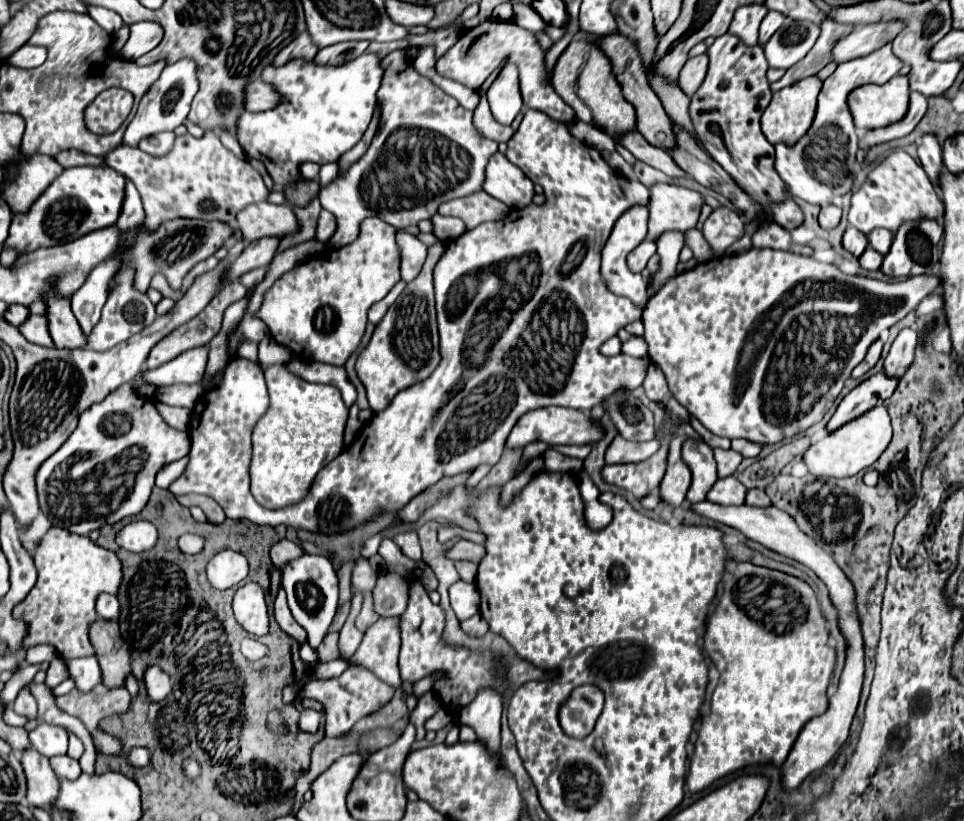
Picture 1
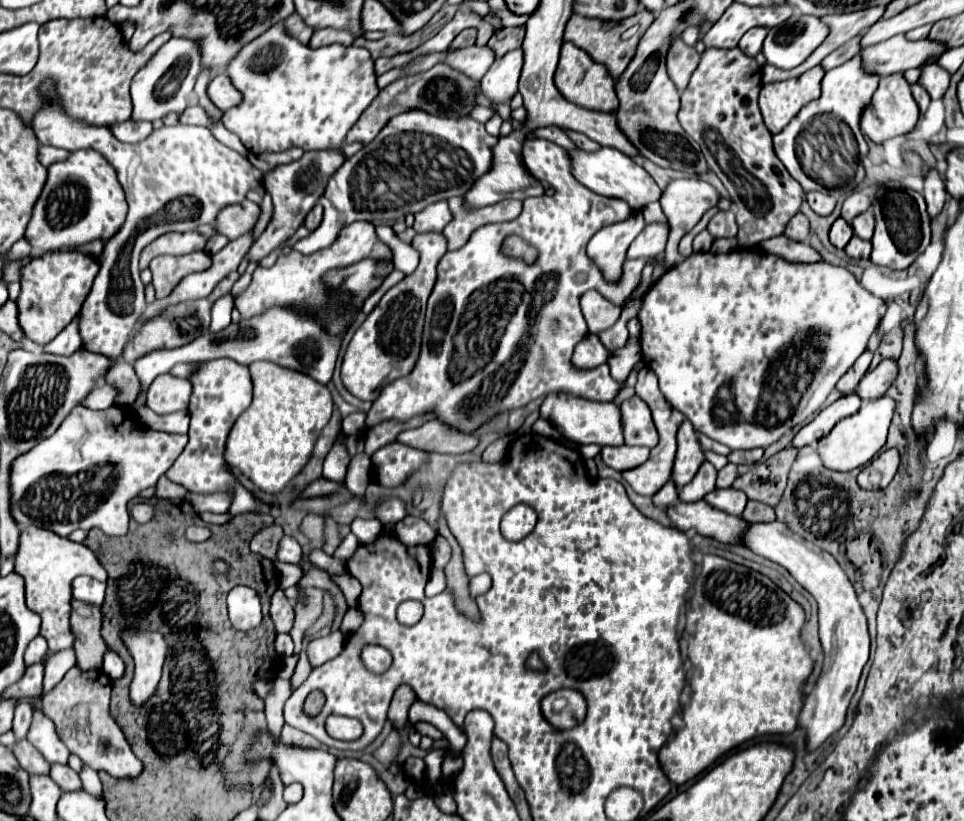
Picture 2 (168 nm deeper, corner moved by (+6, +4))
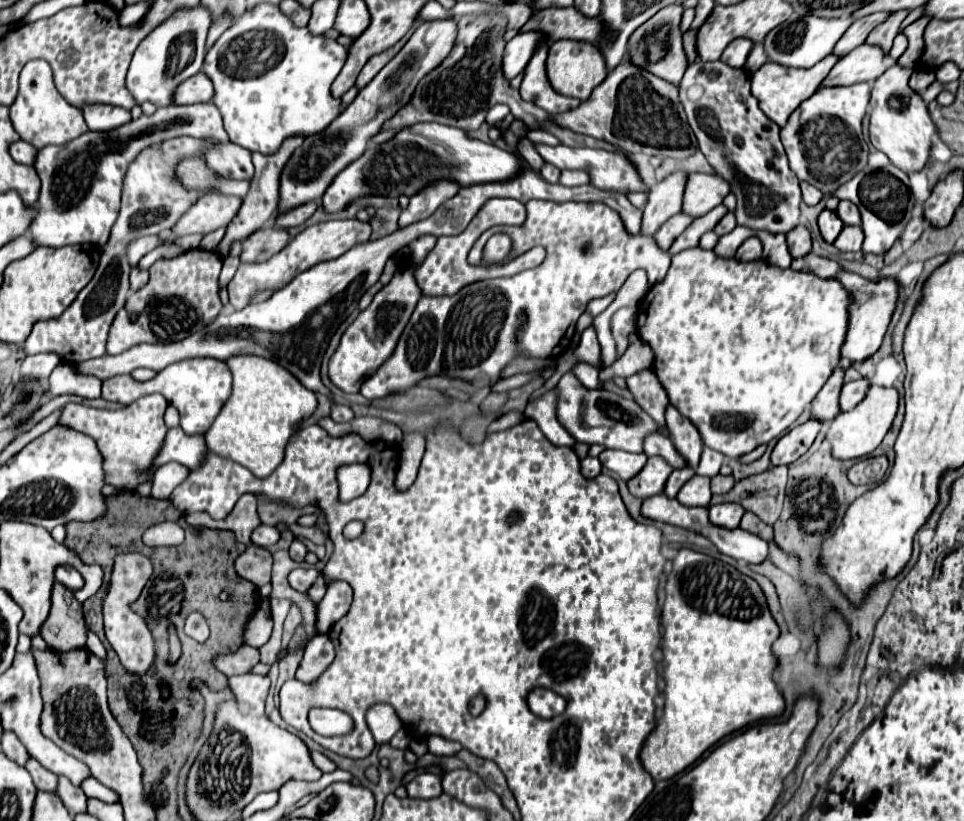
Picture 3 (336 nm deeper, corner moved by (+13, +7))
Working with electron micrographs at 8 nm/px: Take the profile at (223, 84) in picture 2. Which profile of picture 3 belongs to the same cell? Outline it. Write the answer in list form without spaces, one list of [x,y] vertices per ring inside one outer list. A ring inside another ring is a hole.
[[[199,71],[187,83],[179,85],[179,91],[175,91],[175,103],[177,105],[191,105],[191,103],[209,103],[215,95],[211,79]]]

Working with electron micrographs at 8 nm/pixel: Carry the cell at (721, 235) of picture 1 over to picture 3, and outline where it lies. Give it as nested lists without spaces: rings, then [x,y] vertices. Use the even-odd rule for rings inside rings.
[[[728,212],[727,215],[725,215],[725,217],[723,217],[723,219],[721,219],[721,221],[717,223],[717,225],[715,225],[715,229],[713,229],[713,231],[715,231],[715,233],[717,233],[719,237],[721,237],[721,235],[729,233],[729,231],[731,231],[731,229],[733,229],[733,227],[736,226],[737,226],[737,221],[734,213]]]

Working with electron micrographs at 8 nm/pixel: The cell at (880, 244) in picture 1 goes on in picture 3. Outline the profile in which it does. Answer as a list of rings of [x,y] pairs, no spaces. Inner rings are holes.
[[[841,201],[837,207],[837,215],[845,225],[861,225],[861,213],[851,201]]]

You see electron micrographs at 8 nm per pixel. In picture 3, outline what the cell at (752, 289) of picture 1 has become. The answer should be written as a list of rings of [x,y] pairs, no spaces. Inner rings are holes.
[[[701,247],[685,249],[671,259],[671,267],[667,271],[667,277],[659,283],[655,283],[645,299],[639,305],[637,315],[637,333],[641,341],[645,341],[653,353],[653,371],[657,379],[663,383],[663,389],[667,391],[667,397],[677,411],[687,417],[697,431],[703,437],[703,443],[715,451],[721,451],[727,457],[741,457],[749,451],[753,451],[757,445],[765,445],[771,439],[779,437],[789,425],[811,405],[819,389],[825,385],[825,381],[831,377],[835,367],[841,359],[841,347],[847,337],[849,329],[849,307],[851,307],[851,295],[849,291],[839,283],[839,279],[821,279],[813,273],[793,271],[793,269],[781,269],[777,265],[769,265],[765,261],[739,261],[739,259],[725,259],[719,257],[715,251],[705,251]]]

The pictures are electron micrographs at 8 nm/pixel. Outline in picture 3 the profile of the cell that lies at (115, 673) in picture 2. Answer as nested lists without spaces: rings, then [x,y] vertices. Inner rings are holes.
[[[87,633],[87,649],[95,655],[95,657],[99,657],[99,659],[105,659],[107,657],[107,651],[105,651],[105,647],[103,647],[103,643],[99,641],[99,637],[95,635],[95,633]]]

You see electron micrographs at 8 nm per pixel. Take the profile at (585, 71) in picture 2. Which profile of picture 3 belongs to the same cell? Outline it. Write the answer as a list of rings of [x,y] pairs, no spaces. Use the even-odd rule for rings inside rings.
[[[567,39],[551,41],[547,57],[547,77],[557,93],[585,101],[591,95],[591,91],[605,79],[605,75],[607,75],[605,59],[595,45],[583,41],[567,41]]]

